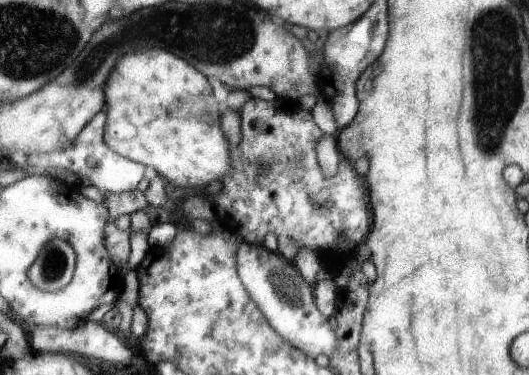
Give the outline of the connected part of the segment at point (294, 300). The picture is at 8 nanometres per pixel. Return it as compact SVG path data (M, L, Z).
M242 242L237 254L239 275L264 316L276 331L291 341L298 349L311 358L326 355L329 358L339 348L337 330L334 331L320 313L316 305L314 287L296 269L294 262L286 259L276 251L270 251L262 244Z

